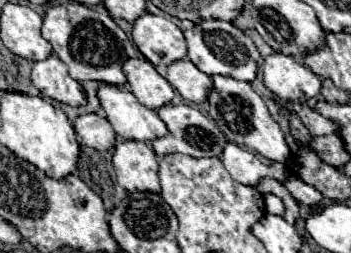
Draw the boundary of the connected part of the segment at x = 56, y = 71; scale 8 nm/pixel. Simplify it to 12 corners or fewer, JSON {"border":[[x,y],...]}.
{"border":[[56,55],[34,63],[32,83],[44,97],[86,105],[82,85]]}

